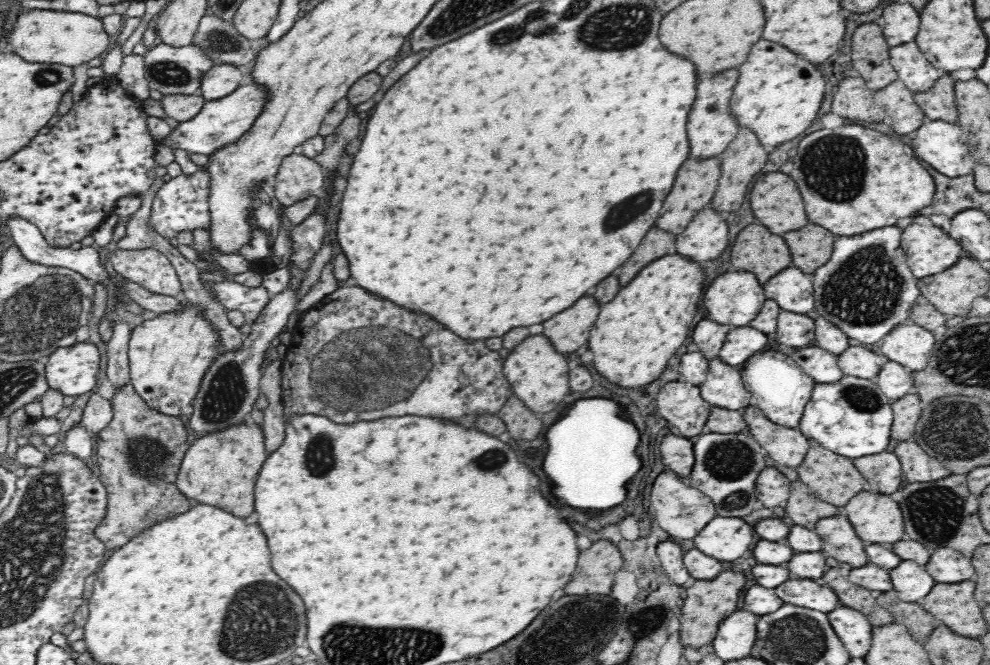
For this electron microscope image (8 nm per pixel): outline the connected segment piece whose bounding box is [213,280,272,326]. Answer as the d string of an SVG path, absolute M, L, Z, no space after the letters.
M234 280L221 282L213 286L218 290L219 300L226 310L238 310L245 318L245 323L252 326L259 317L262 309L272 298L268 289L264 286L250 288Z

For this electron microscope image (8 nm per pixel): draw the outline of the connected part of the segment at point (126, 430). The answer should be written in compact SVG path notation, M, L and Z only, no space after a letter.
M130 382L120 388L114 388L114 395L109 402L113 409L112 421L96 434L98 438L94 447L98 478L106 489L106 514L102 516L102 522L95 529L95 536L104 543L104 548L115 551L138 534L144 534L152 526L160 524L159 522L189 511L194 504L177 488L180 466L190 446L189 432L184 428L184 422L178 417L170 417L148 407Z

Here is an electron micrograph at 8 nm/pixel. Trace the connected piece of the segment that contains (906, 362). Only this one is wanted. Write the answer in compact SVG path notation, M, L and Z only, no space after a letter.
M909 321L896 324L882 339L880 354L909 371L924 370L934 348L934 333Z

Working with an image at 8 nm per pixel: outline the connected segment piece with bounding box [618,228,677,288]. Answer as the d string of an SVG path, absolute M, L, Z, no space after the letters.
M652 228L646 236L644 242L638 246L638 250L630 256L628 262L624 262L618 278L620 278L620 288L624 288L648 262L662 258L664 255L676 253L676 235Z

